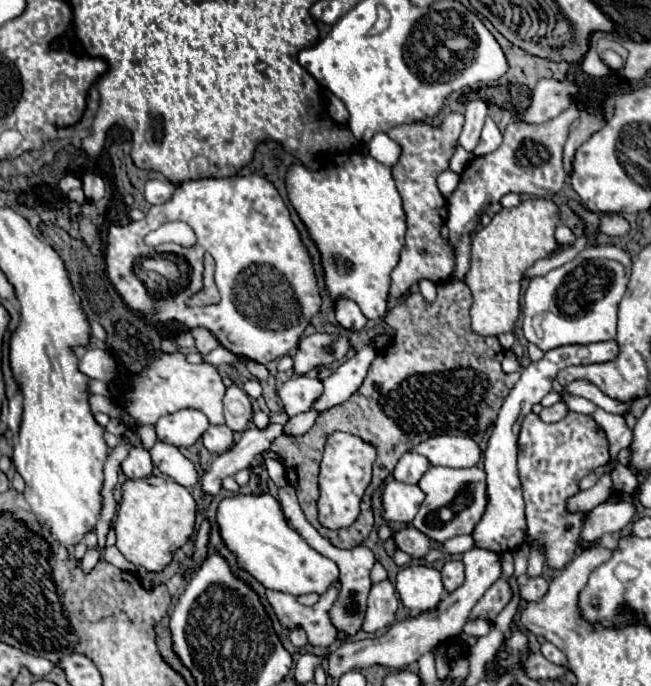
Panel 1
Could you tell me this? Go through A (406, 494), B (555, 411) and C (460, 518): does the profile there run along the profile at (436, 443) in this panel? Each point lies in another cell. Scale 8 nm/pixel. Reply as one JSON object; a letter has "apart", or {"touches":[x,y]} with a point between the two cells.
{"A":"apart","B":"apart","C":{"touches":[453,467]}}

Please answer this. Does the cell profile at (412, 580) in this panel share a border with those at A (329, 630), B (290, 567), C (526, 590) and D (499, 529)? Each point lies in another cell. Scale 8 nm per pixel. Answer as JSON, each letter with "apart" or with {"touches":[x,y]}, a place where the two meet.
{"A":"apart","B":"apart","C":"apart","D":"apart"}

